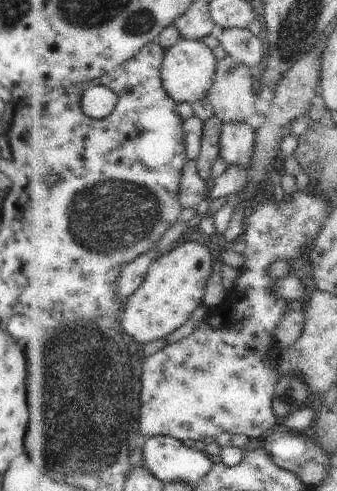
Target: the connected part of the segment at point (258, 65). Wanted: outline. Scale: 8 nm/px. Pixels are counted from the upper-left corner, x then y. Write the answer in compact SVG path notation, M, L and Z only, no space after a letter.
M231 28L219 30L221 46L231 54L236 62L241 62L247 67L259 72L263 68L263 58L265 59L263 46L265 42L255 36L251 30L241 28Z

